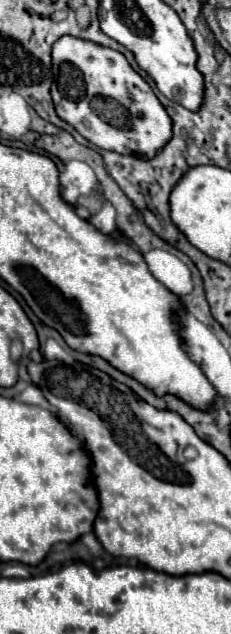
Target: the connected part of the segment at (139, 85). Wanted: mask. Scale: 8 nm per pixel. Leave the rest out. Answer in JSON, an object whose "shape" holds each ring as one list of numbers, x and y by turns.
{"shape":[[64,36,52,46,56,74,54,106,62,120,102,150,154,158,172,138,172,118,148,86,128,64,124,54,88,40]]}

